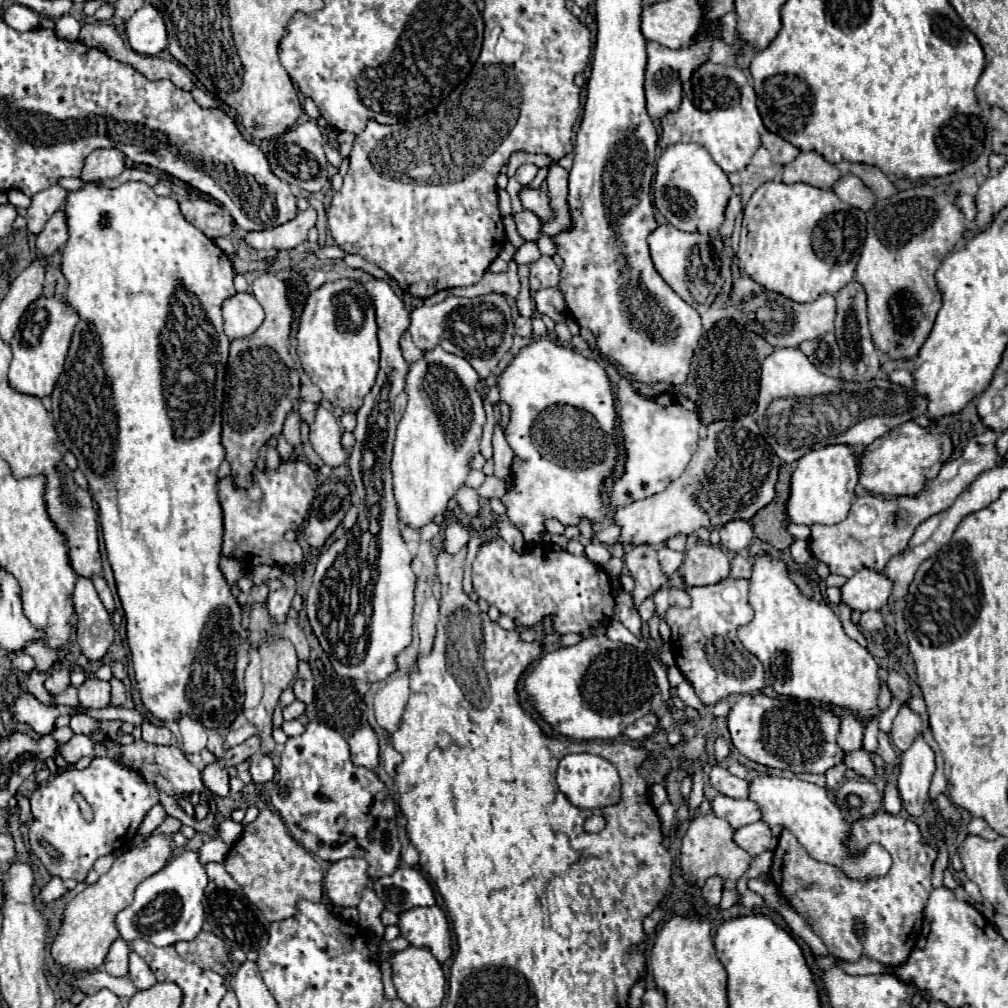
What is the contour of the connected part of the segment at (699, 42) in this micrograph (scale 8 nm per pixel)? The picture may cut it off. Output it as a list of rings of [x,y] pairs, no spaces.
[[[702,33],[696,39],[696,45],[688,49],[672,50],[658,43],[648,43],[648,67],[646,67],[646,105],[652,119],[660,119],[668,111],[678,109],[680,105],[680,85],[690,79],[693,72],[708,59],[710,45],[716,37],[713,33]]]

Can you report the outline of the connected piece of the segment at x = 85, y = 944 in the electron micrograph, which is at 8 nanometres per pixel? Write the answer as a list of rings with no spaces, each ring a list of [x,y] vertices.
[[[150,835],[130,851],[114,859],[112,869],[98,879],[98,883],[80,891],[66,907],[62,927],[52,943],[54,961],[66,971],[90,971],[104,963],[110,945],[118,939],[118,925],[114,923],[116,913],[134,901],[134,891],[138,883],[146,881],[150,875],[162,871],[172,859],[172,837],[170,835]]]

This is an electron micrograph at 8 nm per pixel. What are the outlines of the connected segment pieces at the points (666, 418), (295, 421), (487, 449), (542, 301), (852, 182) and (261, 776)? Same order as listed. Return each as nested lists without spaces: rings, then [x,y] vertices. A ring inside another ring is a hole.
[[[624,377],[618,381],[618,401],[618,429],[626,447],[626,465],[624,475],[612,485],[610,505],[624,507],[664,491],[668,483],[682,475],[696,451],[700,415],[696,403],[682,393],[644,397]]]
[[[294,409],[294,411],[290,411],[288,413],[288,417],[286,417],[286,423],[284,423],[284,429],[282,429],[282,435],[288,439],[288,443],[290,445],[298,445],[300,443],[300,415],[298,415],[298,411]]]
[[[484,385],[484,393],[486,393],[486,399],[484,399],[484,409],[486,412],[487,420],[483,428],[482,439],[480,442],[480,452],[486,460],[489,460],[493,455],[492,436],[496,420],[494,416],[493,405],[490,403],[490,401],[488,401],[488,387],[486,387],[486,385]]]
[[[556,287],[552,289],[542,289],[534,295],[536,311],[540,315],[548,315],[552,321],[566,321],[566,301],[562,299],[562,291]]]
[[[844,175],[840,177],[840,181],[832,187],[832,191],[848,205],[862,209],[862,211],[870,211],[870,207],[874,207],[876,203],[876,195],[870,191],[870,187],[866,187],[862,183],[862,179],[854,177],[854,175]]]
[[[260,755],[260,757],[250,759],[250,775],[252,775],[254,783],[272,781],[274,773],[276,773],[276,767],[268,755]]]

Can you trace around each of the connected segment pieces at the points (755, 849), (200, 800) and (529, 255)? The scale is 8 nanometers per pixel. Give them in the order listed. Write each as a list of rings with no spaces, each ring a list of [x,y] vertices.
[[[764,821],[740,827],[734,831],[734,841],[748,851],[752,857],[760,855],[762,851],[774,851],[774,847],[778,845],[778,837],[772,835],[770,827]]]
[[[74,735],[62,749],[60,753],[68,763],[76,763],[80,757],[98,757],[98,755],[122,755],[124,763],[128,767],[140,769],[146,781],[152,781],[158,785],[160,791],[160,803],[166,807],[166,813],[180,819],[184,825],[190,825],[198,833],[212,833],[214,823],[218,817],[218,807],[216,807],[216,797],[214,793],[202,783],[202,773],[186,761],[186,757],[180,753],[180,747],[174,745],[150,745],[146,741],[134,741],[130,745],[116,745],[116,743],[94,743],[86,735]]]
[[[526,241],[514,255],[514,261],[518,265],[524,265],[524,263],[530,265],[530,263],[534,263],[538,259],[540,259],[540,249],[538,249],[538,245],[534,241]]]

